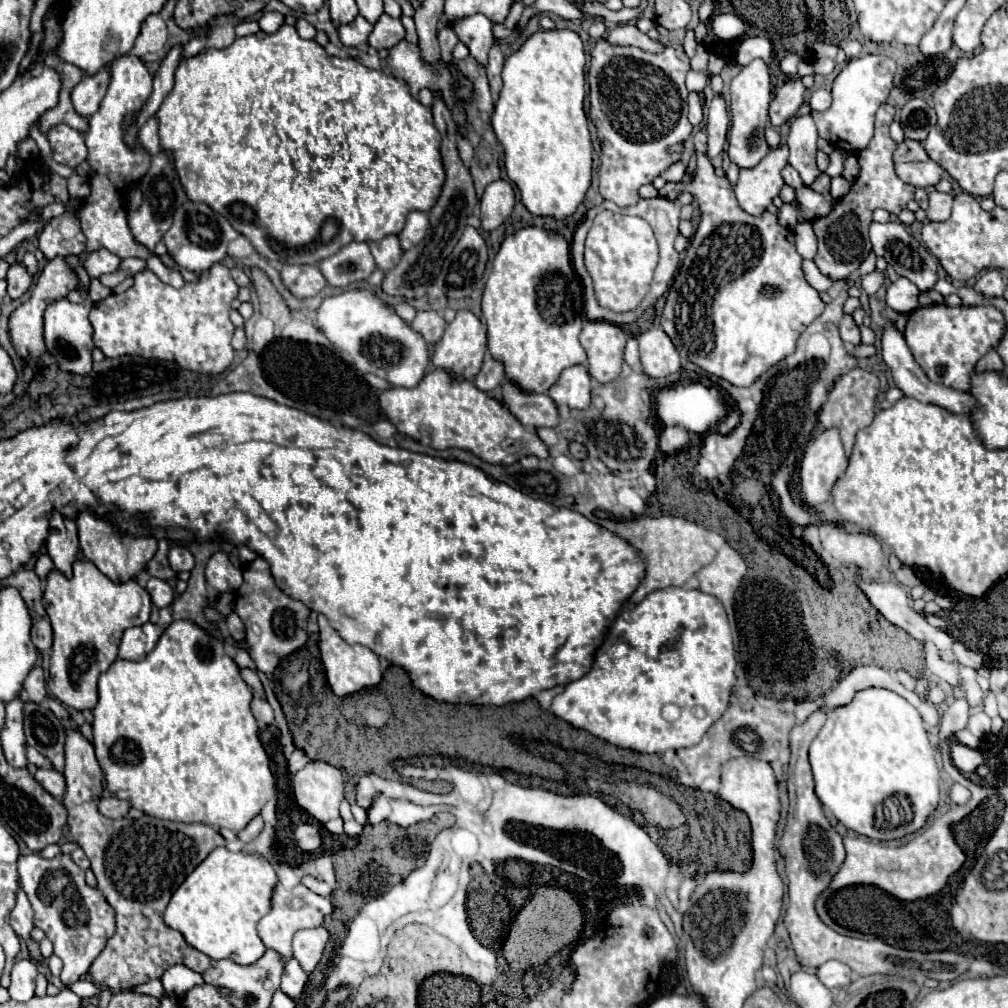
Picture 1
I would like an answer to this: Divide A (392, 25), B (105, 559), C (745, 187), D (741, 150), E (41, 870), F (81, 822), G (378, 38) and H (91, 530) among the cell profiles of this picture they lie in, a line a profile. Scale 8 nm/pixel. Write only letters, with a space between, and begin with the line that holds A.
A G
B H
C
D
E
F

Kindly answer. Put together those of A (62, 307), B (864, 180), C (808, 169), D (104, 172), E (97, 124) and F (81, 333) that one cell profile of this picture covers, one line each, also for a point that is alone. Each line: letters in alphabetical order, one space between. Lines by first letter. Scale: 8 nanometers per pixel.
A F
B
C
D E

